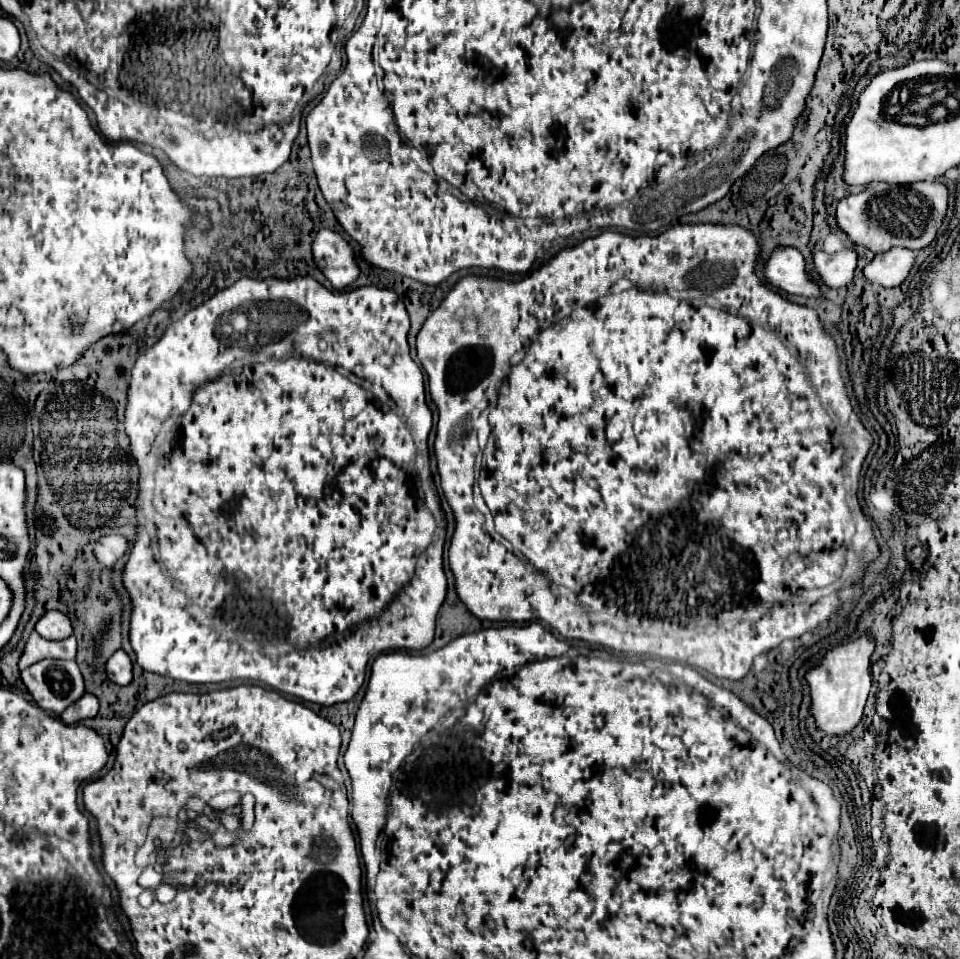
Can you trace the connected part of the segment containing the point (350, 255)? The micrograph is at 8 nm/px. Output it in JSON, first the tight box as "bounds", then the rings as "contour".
{"bounds":[312,230,360,290],"contour":[[[320,230],[312,244],[316,264],[336,290],[342,290],[356,282],[360,266],[352,246],[332,230]]]}

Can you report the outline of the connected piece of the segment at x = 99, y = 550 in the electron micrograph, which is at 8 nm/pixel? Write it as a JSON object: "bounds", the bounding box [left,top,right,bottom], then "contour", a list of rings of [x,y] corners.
{"bounds":[94,536,128,566],"contour":[[[102,536],[94,548],[96,558],[104,566],[114,566],[126,552],[128,548],[128,538],[126,536]]]}

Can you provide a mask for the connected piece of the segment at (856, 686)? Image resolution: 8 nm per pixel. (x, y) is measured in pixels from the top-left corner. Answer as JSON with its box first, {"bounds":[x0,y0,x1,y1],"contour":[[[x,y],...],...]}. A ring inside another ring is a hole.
{"bounds":[806,636,874,736],"contour":[[[868,636],[854,640],[850,644],[836,646],[826,654],[820,666],[812,668],[806,674],[806,682],[810,684],[812,706],[810,714],[816,718],[820,730],[830,736],[850,732],[862,718],[862,710],[870,692],[870,656],[874,652],[874,642]]]}

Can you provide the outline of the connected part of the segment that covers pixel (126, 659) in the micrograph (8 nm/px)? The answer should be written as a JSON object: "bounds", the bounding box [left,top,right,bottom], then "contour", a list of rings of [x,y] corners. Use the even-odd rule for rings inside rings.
{"bounds":[106,650,132,686],"contour":[[[118,650],[108,662],[106,662],[106,674],[112,682],[120,686],[128,686],[132,682],[132,660],[124,650]]]}

